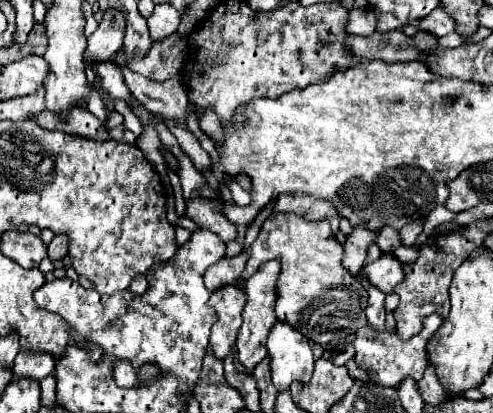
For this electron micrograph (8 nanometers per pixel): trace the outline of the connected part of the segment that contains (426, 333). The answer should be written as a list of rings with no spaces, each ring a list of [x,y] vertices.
[[[431,314],[425,318],[425,326],[423,330],[413,336],[411,340],[403,342],[397,332],[375,332],[371,328],[361,328],[357,332],[357,338],[353,342],[355,346],[355,360],[357,364],[371,372],[371,382],[373,384],[379,384],[379,386],[391,386],[391,388],[399,388],[399,384],[405,380],[405,378],[413,378],[415,382],[421,380],[425,368],[427,368],[427,354],[425,354],[425,346],[427,342],[433,338],[433,334],[437,332],[437,328],[443,324],[443,318],[439,314]]]

